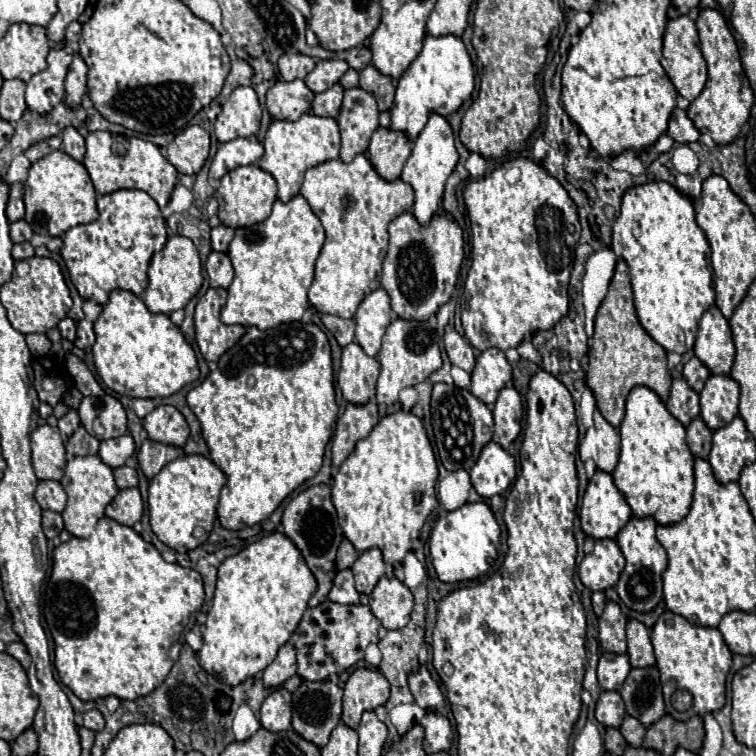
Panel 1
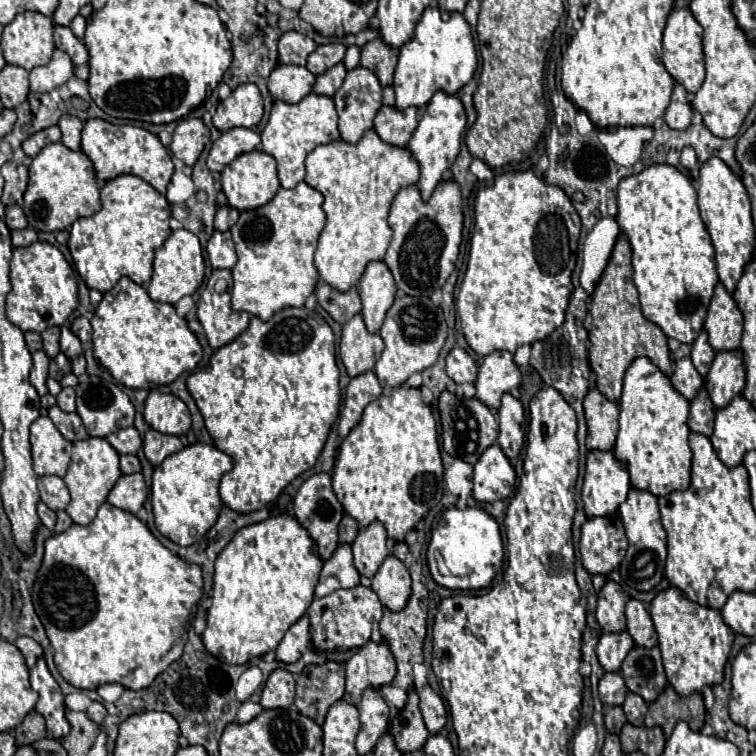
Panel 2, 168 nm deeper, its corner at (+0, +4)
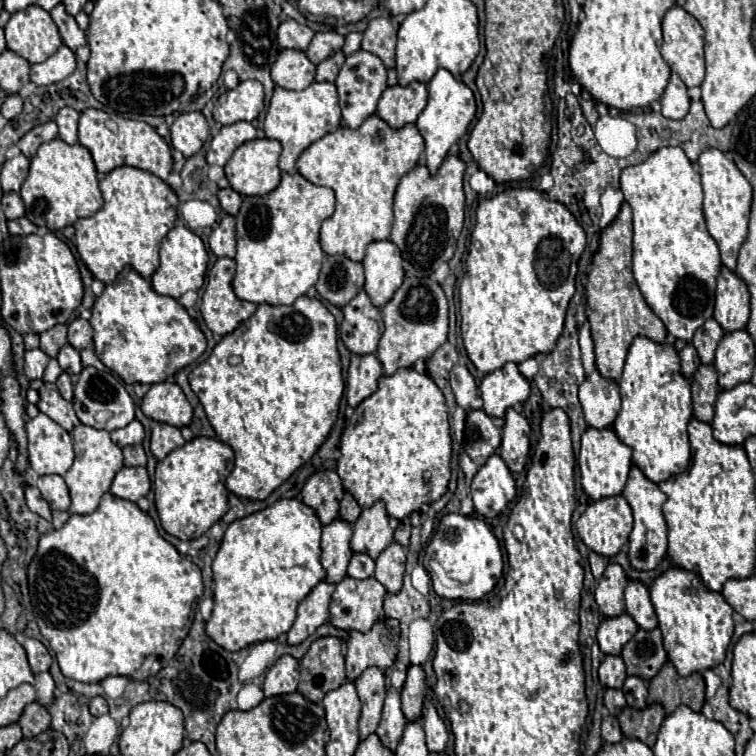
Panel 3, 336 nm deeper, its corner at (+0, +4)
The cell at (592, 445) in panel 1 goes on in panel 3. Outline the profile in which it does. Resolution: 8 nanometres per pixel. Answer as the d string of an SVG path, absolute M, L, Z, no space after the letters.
M595 370L579 386L579 402L589 426L597 430L611 428L617 412L621 410L619 386L611 380L601 378L601 374Z

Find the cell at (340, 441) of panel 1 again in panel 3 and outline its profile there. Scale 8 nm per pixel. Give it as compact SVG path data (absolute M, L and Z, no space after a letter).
M375 354L351 356L351 366L347 374L347 402L351 408L355 408L361 400L377 392L381 374L383 366L379 364Z

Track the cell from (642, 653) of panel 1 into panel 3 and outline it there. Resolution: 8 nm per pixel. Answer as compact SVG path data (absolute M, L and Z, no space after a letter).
M629 582L629 586L625 588L625 602L629 616L633 616L639 628L645 628L647 632L657 628L657 614L651 606L647 586L643 586L641 582Z

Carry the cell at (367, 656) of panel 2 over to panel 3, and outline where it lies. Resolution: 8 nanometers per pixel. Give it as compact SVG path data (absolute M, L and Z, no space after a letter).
M383 620L375 622L375 626L361 634L351 632L347 642L347 680L355 682L365 668L381 668L387 670L395 664L399 644L399 622Z

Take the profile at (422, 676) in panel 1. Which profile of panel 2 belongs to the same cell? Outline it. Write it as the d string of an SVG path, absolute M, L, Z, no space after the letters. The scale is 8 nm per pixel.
M425 686L421 692L419 692L419 708L421 708L421 714L423 714L423 720L425 720L425 726L429 730L429 734L439 734L445 724L447 724L447 712L445 712L445 706L443 706L443 700L431 690L431 686Z

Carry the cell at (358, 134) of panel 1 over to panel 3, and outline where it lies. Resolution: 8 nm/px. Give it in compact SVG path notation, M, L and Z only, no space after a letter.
M359 50L359 52L347 56L347 60L345 60L345 64L343 64L343 68L335 80L335 86L339 92L339 106L343 112L343 124L347 128L355 130L369 116L373 116L377 112L377 102L387 88L387 70L377 56L373 56L365 50Z

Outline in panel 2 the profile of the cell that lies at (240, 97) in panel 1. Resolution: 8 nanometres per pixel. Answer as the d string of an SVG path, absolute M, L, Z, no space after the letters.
M247 82L239 84L227 100L219 102L213 114L213 124L221 132L227 132L237 126L251 128L261 120L261 116L263 116L263 98L259 94L259 88Z

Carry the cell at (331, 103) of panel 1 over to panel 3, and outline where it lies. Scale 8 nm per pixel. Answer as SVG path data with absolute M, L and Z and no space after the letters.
M337 52L337 54L333 54L331 58L327 58L327 60L323 60L321 64L317 64L315 82L335 82L337 72L341 70L341 64L343 64L343 62L345 62L343 52Z

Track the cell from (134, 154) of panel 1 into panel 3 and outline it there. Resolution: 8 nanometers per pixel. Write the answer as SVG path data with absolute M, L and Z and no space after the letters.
M85 110L81 112L79 118L79 144L85 146L97 166L97 172L109 174L113 168L119 166L133 166L145 172L155 174L161 180L167 180L171 166L173 166L173 158L171 158L171 148L167 146L167 142L155 132L155 128L151 128L145 122L137 122L137 120L127 120L115 114L107 114L103 110Z

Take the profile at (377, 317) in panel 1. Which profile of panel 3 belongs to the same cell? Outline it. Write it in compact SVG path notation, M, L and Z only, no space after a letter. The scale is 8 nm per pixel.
M389 240L369 244L363 268L367 296L373 306L385 306L393 298L393 292L403 284L403 260L399 248Z

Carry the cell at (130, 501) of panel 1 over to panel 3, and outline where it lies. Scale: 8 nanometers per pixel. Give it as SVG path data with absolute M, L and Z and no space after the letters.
M125 466L113 478L111 494L115 494L117 498L123 498L123 500L129 500L129 502L139 502L141 498L147 496L149 488L151 488L151 482L149 482L145 468L127 468Z

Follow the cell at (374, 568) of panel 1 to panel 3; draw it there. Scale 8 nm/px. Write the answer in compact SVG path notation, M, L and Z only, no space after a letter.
M375 502L371 508L363 510L353 524L351 550L355 554L369 554L373 560L393 542L393 530L389 526L389 516L383 502Z

